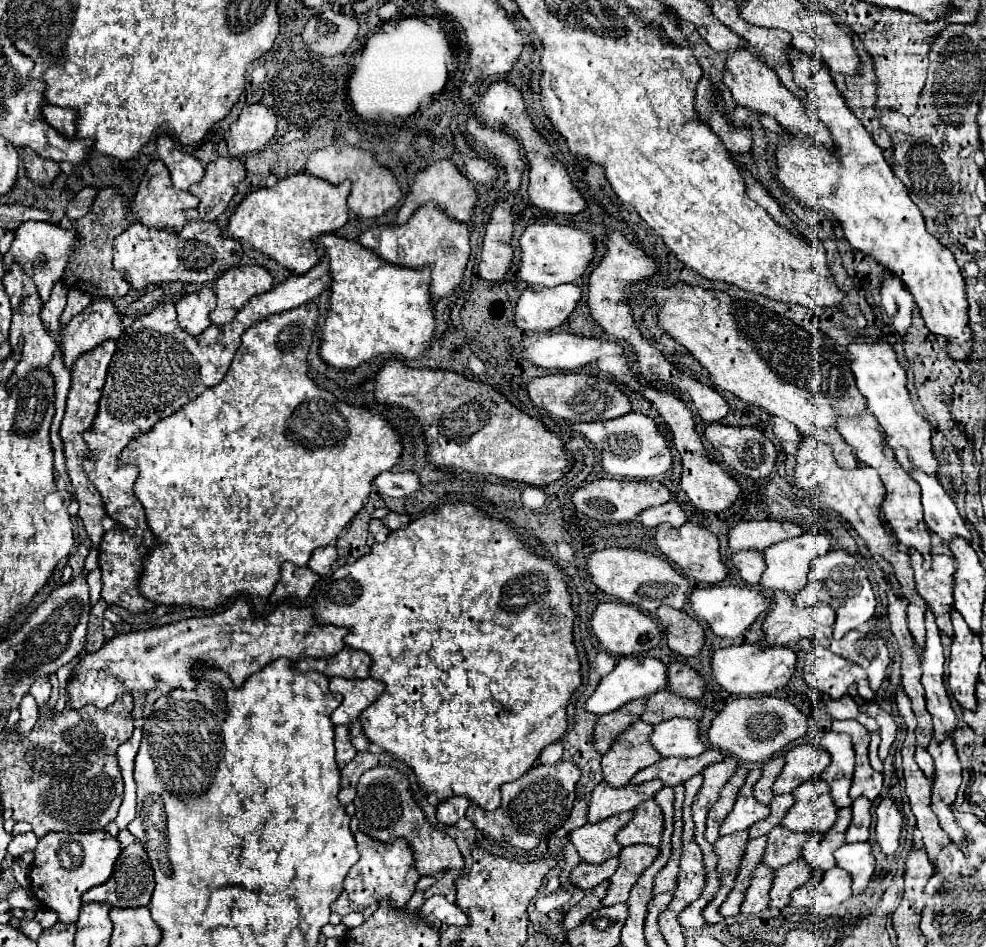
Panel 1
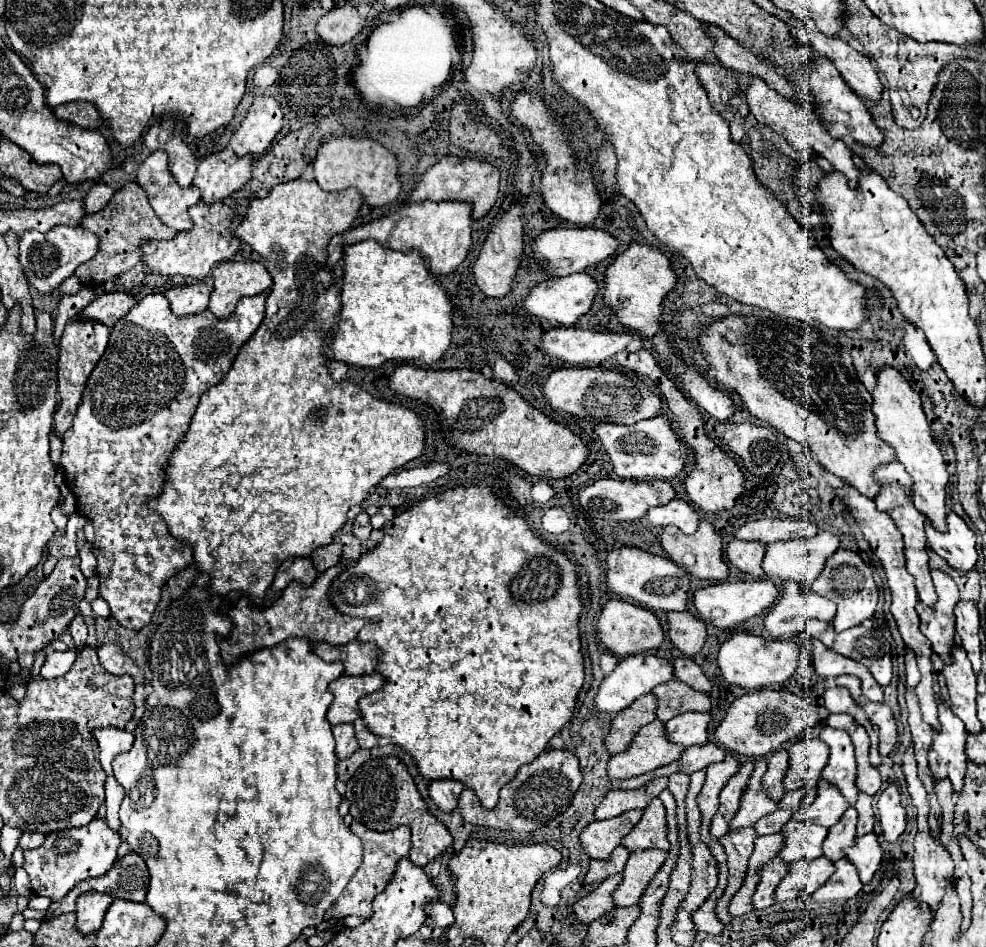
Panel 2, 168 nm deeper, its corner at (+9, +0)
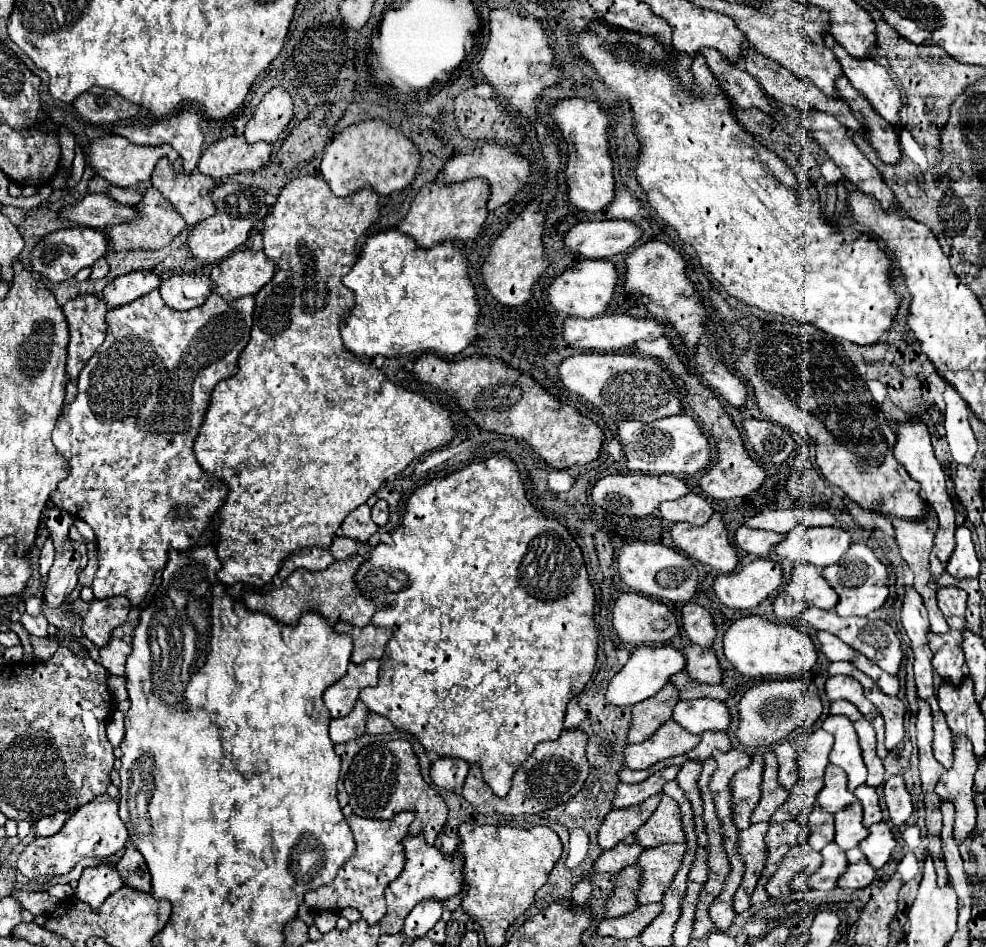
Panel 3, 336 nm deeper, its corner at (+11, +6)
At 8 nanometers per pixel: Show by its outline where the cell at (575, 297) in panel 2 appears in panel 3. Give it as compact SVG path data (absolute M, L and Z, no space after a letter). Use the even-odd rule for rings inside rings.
M581 260L581 266L573 266L559 274L549 284L549 304L557 312L565 312L575 318L593 318L605 312L617 284L617 270L609 260Z

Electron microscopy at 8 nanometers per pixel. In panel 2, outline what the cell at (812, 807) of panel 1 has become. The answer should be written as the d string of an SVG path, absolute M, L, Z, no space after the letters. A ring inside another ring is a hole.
M819 780L817 800L807 808L799 808L795 818L803 820L803 822L815 822L815 824L829 828L843 816L843 812L847 808L849 808L849 802L843 798L839 788L829 782Z

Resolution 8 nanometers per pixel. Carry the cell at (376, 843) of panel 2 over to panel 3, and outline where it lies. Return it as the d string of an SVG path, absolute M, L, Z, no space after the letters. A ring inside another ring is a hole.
M401 812L393 820L369 820L359 816L349 816L347 824L355 836L357 852L345 862L341 872L337 874L337 880L333 884L319 888L315 892L305 894L307 908L317 912L341 912L343 908L351 906L361 912L361 918L369 924L377 924L385 916L385 898L383 890L399 876L405 856L403 856L403 844L401 840L407 836L409 824L413 822L413 812Z

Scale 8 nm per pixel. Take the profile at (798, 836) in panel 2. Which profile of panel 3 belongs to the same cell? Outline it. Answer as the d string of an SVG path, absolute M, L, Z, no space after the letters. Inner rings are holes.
M815 806L809 814L807 820L807 838L805 842L813 848L813 850L821 850L825 844L829 844L835 836L835 828L833 828L833 814L819 810L819 806Z

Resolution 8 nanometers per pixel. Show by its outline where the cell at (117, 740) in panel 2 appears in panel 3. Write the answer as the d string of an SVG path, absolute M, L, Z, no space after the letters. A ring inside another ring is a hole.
M115 710L111 714L111 718L107 720L107 738L113 744L113 748L117 748L121 744L123 734L125 734L125 730L123 730L123 712Z

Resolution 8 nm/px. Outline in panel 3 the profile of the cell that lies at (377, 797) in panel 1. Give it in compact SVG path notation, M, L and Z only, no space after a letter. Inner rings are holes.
M389 740L365 746L355 756L343 784L349 794L349 806L353 808L353 814L361 818L391 820L395 814L409 810L415 816L409 834L425 834L429 846L437 840L447 822L447 806L443 798L423 780L417 758L407 740Z

